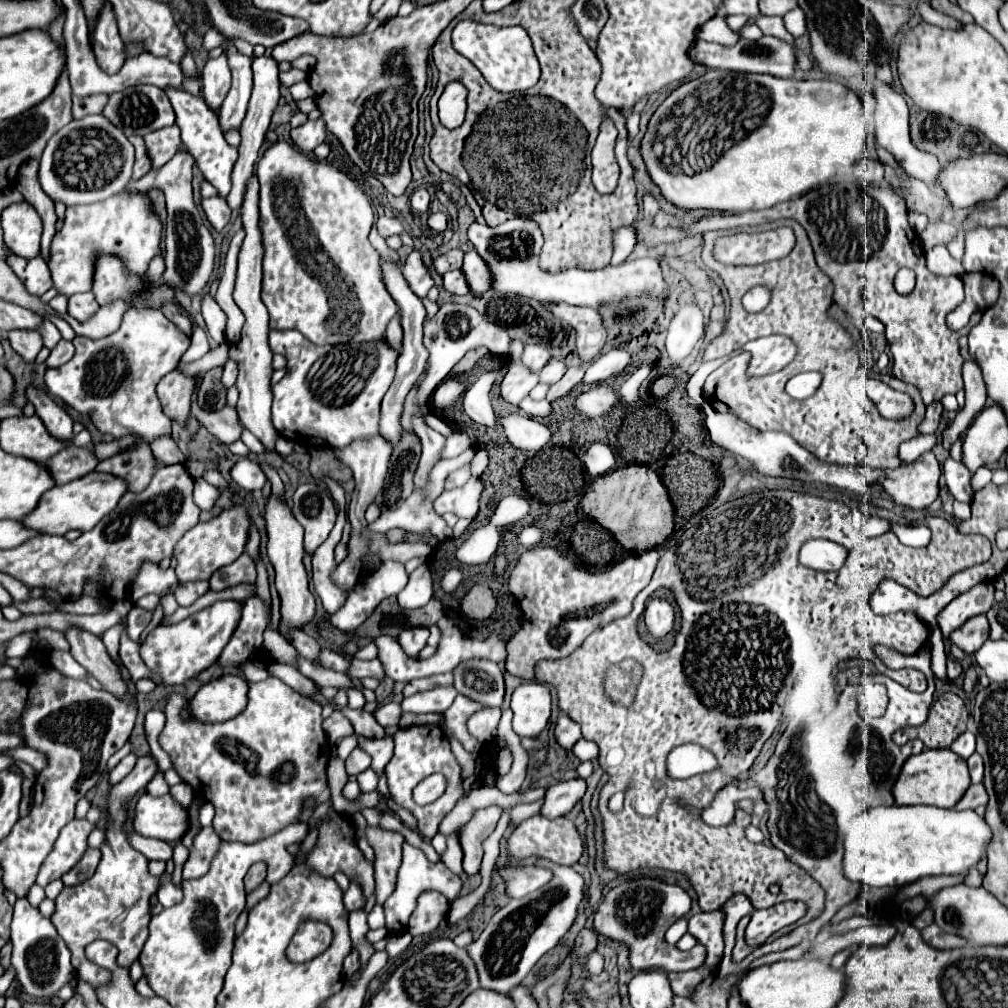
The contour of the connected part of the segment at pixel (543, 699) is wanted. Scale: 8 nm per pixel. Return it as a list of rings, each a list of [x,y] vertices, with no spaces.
[[[521,683],[511,697],[513,731],[519,737],[537,737],[551,717],[551,693],[545,683]]]

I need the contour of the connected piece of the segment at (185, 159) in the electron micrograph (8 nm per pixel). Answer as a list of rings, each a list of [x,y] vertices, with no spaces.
[[[183,147],[177,149],[173,159],[165,163],[157,171],[149,171],[143,179],[131,181],[127,189],[147,193],[151,187],[157,187],[165,193],[167,219],[165,227],[165,273],[163,279],[173,285],[175,289],[183,289],[189,295],[201,293],[201,289],[207,285],[211,271],[213,271],[213,259],[215,259],[215,245],[209,229],[205,227],[195,201],[193,201],[193,187],[191,187],[191,169],[193,169],[193,155],[185,151]]]

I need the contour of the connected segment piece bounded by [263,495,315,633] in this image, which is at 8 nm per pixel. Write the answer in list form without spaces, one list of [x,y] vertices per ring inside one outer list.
[[[273,495],[267,497],[263,521],[267,529],[267,555],[275,567],[277,591],[281,595],[281,625],[279,631],[285,633],[291,627],[301,627],[305,621],[315,617],[315,599],[307,589],[307,571],[303,567],[303,527],[293,517],[289,505]]]

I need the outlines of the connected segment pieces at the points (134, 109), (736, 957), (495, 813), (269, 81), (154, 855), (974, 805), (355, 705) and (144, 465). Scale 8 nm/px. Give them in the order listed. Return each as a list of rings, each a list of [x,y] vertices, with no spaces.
[[[133,85],[133,87],[127,87],[125,91],[109,95],[109,103],[105,105],[103,115],[111,123],[115,123],[115,127],[123,129],[123,133],[127,137],[131,137],[131,135],[143,137],[151,131],[157,131],[157,129],[163,129],[163,127],[169,127],[175,123],[173,107],[171,107],[165,91],[159,87],[153,87],[153,85]]]
[[[745,917],[745,919],[741,919],[737,926],[736,932],[736,941],[735,946],[733,947],[733,961],[741,961],[741,959],[745,959],[751,951],[753,951],[753,947],[749,947],[749,945],[745,945],[745,939],[743,939],[743,935],[745,935],[745,927],[747,927],[747,923],[749,923],[749,917]]]
[[[487,807],[475,811],[473,819],[461,827],[459,831],[459,841],[463,847],[463,869],[467,875],[475,875],[481,869],[481,859],[483,859],[483,841],[495,831],[495,825],[501,817],[501,807]]]
[[[255,57],[253,59],[253,79],[255,79],[255,87],[253,87],[253,95],[249,99],[249,109],[247,109],[247,115],[243,119],[243,125],[241,125],[241,145],[239,145],[239,159],[235,163],[235,169],[233,169],[233,189],[227,197],[227,203],[233,211],[237,211],[241,207],[241,199],[243,199],[243,193],[245,193],[245,183],[247,183],[247,177],[253,173],[253,165],[257,161],[257,155],[259,155],[259,147],[265,139],[265,131],[269,129],[269,121],[271,121],[271,115],[277,107],[277,101],[279,101],[279,67],[277,67],[277,61],[273,57]]]
[[[129,835],[129,843],[147,855],[147,859],[161,859],[161,861],[169,861],[171,859],[171,853],[173,853],[173,847],[165,841],[159,841],[159,839],[149,839],[149,837],[143,837],[143,835]]]
[[[979,783],[979,785],[971,785],[967,791],[965,791],[965,795],[959,799],[959,803],[955,805],[955,809],[957,811],[961,811],[961,809],[983,809],[985,807],[985,803],[987,803],[987,795],[985,795],[985,787],[983,787],[983,783]]]
[[[349,687],[349,689],[345,689],[345,693],[347,693],[347,699],[349,699],[347,705],[349,705],[351,709],[363,709],[365,697],[363,697],[361,691],[357,691],[355,687]]]
[[[139,445],[135,449],[117,453],[111,459],[99,461],[95,471],[121,477],[127,483],[127,491],[141,493],[149,485],[149,479],[153,477],[157,467],[159,465],[153,459],[149,445]]]

